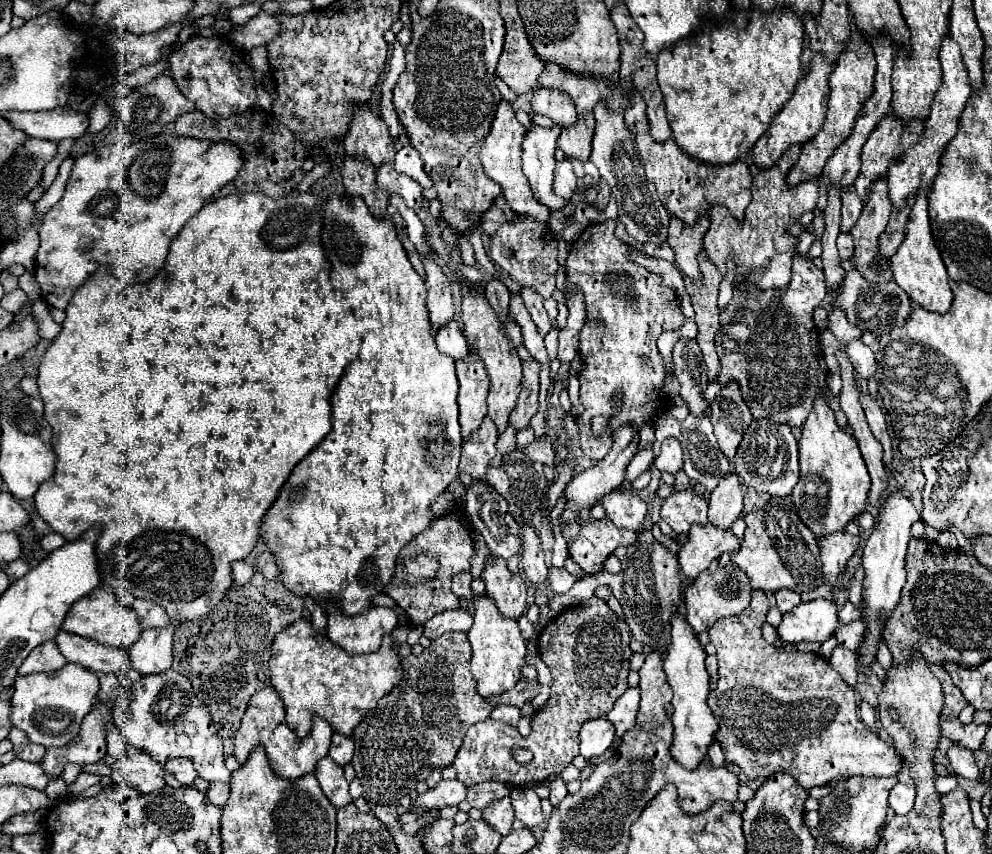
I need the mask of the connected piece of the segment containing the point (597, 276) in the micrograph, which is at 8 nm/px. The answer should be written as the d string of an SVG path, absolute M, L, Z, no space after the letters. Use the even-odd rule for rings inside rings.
M612 219L592 223L582 231L570 249L566 271L566 287L578 287L584 291L588 311L586 325L580 331L580 357L584 361L584 371L578 375L584 413L576 417L580 447L588 459L598 461L608 453L612 433L620 425L634 423L642 427L648 417L654 419L668 409L668 399L662 395L666 373L662 357L656 349L656 339L664 331L678 331L684 323L684 315L676 293L664 285L662 275L630 259L630 245L616 239ZM594 319L602 319L602 325L594 325ZM616 389L622 389L624 393L622 411L614 419L608 419L606 433L596 437L590 429L590 421L594 415L610 417L612 393Z

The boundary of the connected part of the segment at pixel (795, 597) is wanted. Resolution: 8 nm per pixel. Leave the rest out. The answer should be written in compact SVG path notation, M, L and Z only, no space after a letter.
M780 589L780 591L774 593L774 597L776 597L776 605L778 605L778 609L782 613L788 613L796 605L800 605L800 595L794 593L794 591L790 591L790 589Z

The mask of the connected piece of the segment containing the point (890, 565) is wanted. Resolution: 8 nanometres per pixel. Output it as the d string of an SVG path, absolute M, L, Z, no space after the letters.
M888 493L886 499L880 503L878 507L878 521L874 525L872 535L868 537L864 551L862 551L862 567L866 571L864 577L864 589L862 589L862 601L866 605L864 613L868 619L868 629L864 635L864 643L860 649L860 657L858 657L858 669L868 669L872 665L872 661L876 659L876 645L882 637L882 629L884 625L878 621L878 613L892 613L892 607L896 607L896 603L900 601L900 591L904 587L904 555L908 549L908 541L910 541L910 527L912 523L922 521L920 511L900 493Z

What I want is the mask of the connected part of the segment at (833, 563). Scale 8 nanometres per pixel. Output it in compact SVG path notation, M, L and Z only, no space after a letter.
M838 531L830 535L822 535L816 539L820 547L820 559L822 559L822 571L828 577L828 581L834 585L838 579L838 573L846 567L848 559L858 549L858 537L850 535L848 531Z

